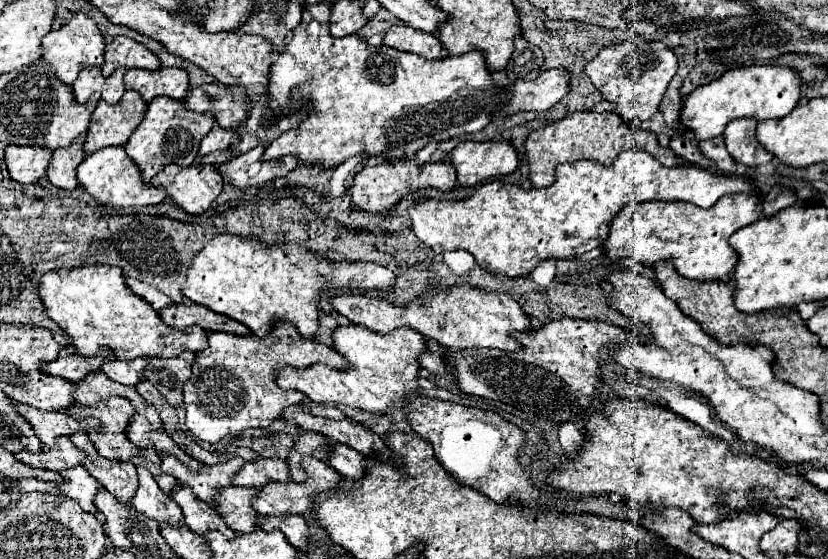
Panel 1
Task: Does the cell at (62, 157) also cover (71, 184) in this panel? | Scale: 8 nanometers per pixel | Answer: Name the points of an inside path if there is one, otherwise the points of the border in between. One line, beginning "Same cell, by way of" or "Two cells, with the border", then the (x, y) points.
Same cell, by way of (59, 173)

